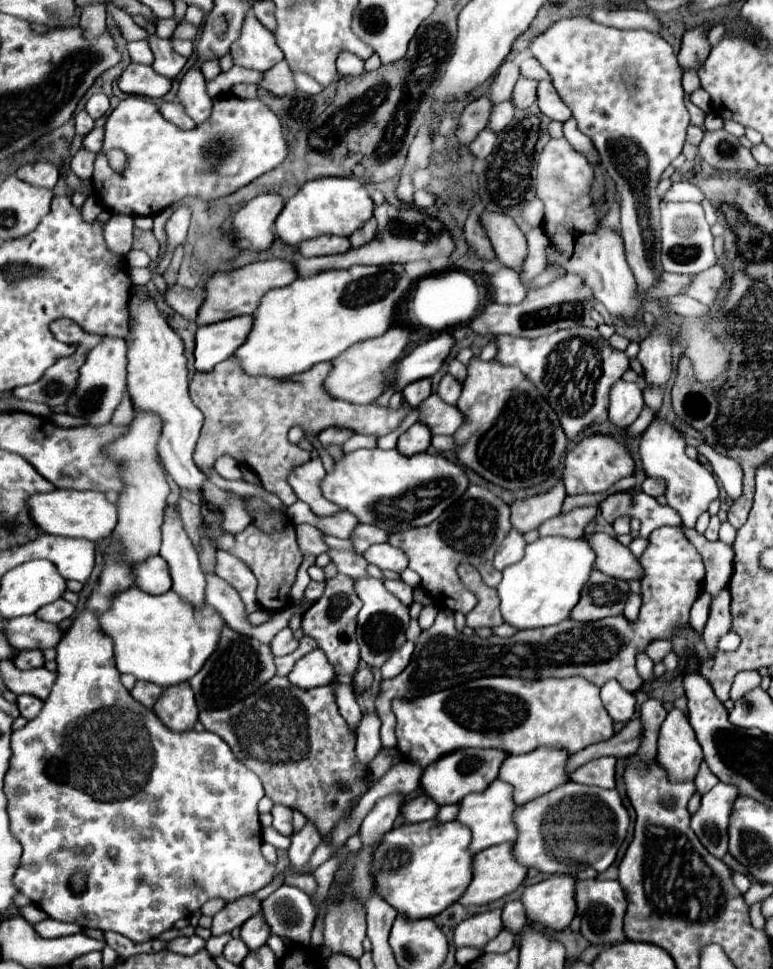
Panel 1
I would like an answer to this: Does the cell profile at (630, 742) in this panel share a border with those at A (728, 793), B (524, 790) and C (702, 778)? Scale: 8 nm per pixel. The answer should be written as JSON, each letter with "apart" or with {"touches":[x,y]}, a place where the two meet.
{"A":"apart","B":{"touches":[565,765]},"C":"apart"}

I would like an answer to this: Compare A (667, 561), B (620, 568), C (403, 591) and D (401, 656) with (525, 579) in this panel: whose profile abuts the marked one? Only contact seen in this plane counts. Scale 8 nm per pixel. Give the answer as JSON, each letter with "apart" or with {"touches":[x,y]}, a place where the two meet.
{"A":{"touches":[544,626]},"B":{"touches":[592,550]},"C":"apart","D":"apart"}

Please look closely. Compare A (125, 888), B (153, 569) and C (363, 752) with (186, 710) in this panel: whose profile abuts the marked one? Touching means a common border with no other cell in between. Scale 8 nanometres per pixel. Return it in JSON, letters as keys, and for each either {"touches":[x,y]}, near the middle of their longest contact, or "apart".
{"A":{"touches":[166,725]},"B":"apart","C":"apart"}

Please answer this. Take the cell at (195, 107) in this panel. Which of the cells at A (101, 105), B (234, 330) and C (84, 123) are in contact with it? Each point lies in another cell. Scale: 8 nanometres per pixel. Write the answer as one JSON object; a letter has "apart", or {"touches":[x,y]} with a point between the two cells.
{"A":"apart","B":"apart","C":"apart"}

